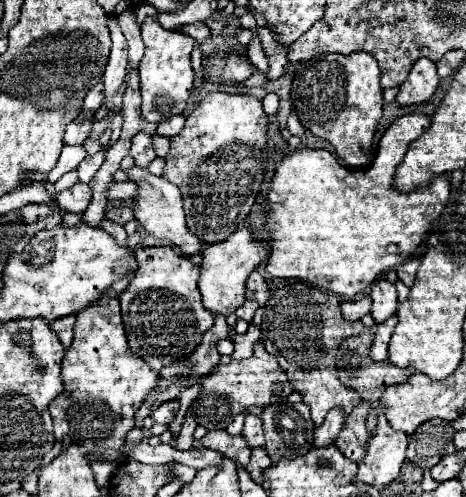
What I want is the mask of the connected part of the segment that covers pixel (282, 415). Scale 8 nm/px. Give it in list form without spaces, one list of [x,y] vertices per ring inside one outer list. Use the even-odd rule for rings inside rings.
[[[304,402],[298,404],[270,404],[262,414],[266,452],[274,464],[282,458],[298,458],[312,448],[314,424],[310,408]]]

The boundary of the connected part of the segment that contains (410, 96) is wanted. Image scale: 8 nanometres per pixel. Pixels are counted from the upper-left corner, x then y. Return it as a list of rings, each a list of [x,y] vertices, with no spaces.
[[[420,58],[412,66],[406,82],[400,86],[396,102],[400,106],[422,104],[436,92],[438,82],[440,82],[440,78],[438,78],[438,72],[436,72],[436,64],[428,58]]]

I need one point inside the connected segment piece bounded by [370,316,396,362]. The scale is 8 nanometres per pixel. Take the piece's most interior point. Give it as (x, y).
(379, 350)

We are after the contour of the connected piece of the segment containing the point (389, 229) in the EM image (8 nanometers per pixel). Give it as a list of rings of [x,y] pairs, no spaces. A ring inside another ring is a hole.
[[[406,114],[394,120],[384,136],[380,138],[376,158],[366,168],[344,168],[328,150],[296,150],[286,156],[274,172],[268,190],[268,208],[266,208],[266,232],[268,232],[268,264],[266,272],[274,278],[296,278],[308,284],[318,286],[320,290],[340,294],[344,298],[352,298],[366,290],[376,276],[380,276],[386,268],[394,268],[408,260],[412,252],[420,246],[424,236],[428,234],[432,220],[440,216],[444,210],[448,196],[432,194],[432,188],[426,192],[410,192],[402,194],[390,186],[394,170],[404,158],[408,144],[424,134],[430,126],[430,118],[424,114]]]

